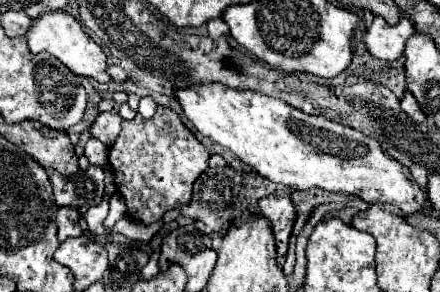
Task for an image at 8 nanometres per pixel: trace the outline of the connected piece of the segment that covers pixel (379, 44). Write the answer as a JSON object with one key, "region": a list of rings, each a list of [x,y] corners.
{"region":[[[375,16],[373,24],[367,28],[363,36],[363,44],[371,56],[391,62],[403,54],[405,42],[413,34],[415,28],[411,26],[411,20],[405,16],[401,16],[401,20],[395,26],[389,26],[383,18]]]}

